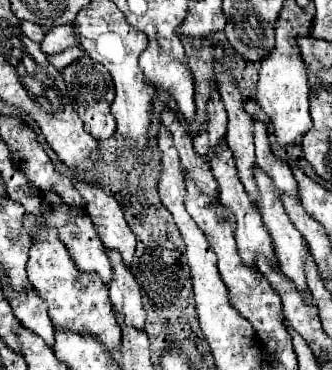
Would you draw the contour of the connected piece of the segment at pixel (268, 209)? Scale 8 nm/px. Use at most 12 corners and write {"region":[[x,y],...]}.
{"region":[[255,166],[259,210],[281,270],[305,302],[307,248],[275,186]]}

